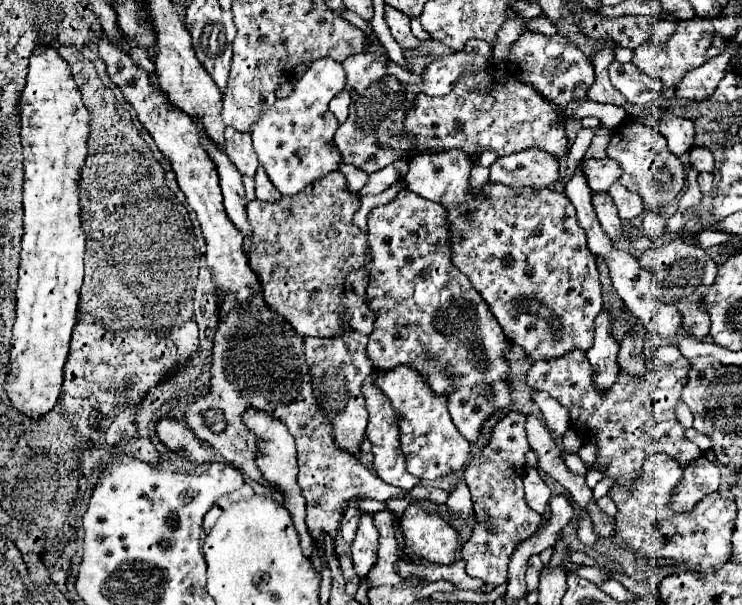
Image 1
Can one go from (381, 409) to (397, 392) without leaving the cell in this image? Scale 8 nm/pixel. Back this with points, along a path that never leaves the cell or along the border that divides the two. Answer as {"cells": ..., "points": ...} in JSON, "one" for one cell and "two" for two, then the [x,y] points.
{"cells":"two","points":[[383,372],[383,374],[377,376],[376,383],[388,396],[389,402],[392,402],[394,409],[399,413],[400,443],[406,458]]}

